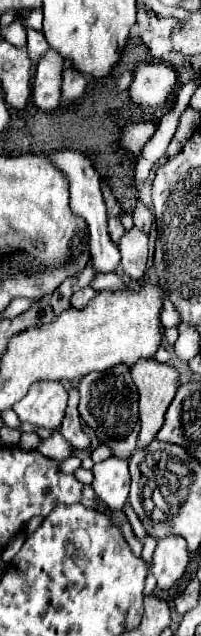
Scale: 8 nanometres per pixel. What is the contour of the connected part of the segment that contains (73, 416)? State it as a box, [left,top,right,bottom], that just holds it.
[59,388,91,450]

